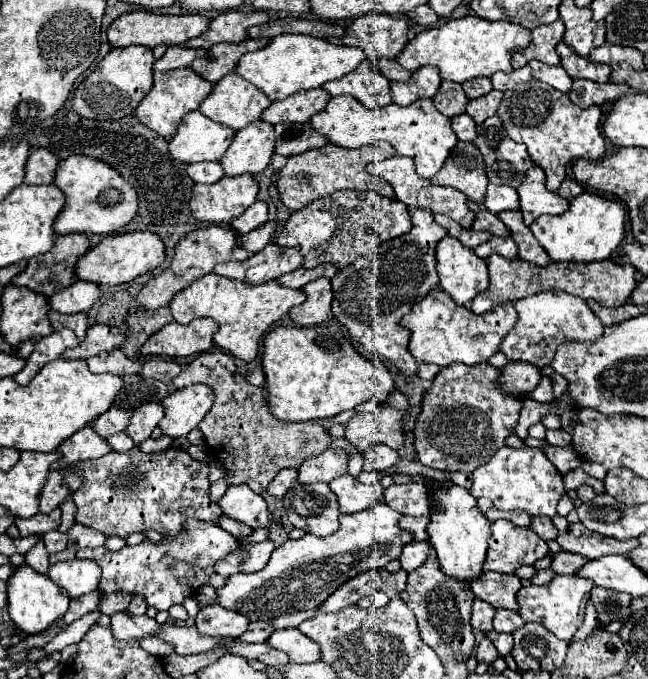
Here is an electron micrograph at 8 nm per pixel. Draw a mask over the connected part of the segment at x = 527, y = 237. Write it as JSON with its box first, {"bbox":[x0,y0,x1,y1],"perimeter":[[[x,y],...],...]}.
{"bbox":[498,210,552,266],"perimeter":[[[518,210],[502,212],[502,214],[498,214],[498,218],[508,226],[512,240],[518,246],[520,260],[530,262],[530,264],[538,264],[538,266],[548,266],[552,262],[550,256],[542,250],[542,246],[538,246],[536,238],[530,234],[530,230],[524,226],[522,214],[518,214]]]}

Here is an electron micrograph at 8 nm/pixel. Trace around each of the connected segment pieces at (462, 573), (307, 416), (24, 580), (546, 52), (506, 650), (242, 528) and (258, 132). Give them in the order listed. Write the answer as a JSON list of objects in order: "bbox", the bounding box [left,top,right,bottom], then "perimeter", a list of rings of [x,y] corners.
[{"bbox":[426,482,490,582],"perimeter":[[[452,482],[432,490],[430,500],[434,502],[434,510],[430,514],[430,524],[426,526],[426,532],[430,544],[438,554],[442,572],[452,574],[458,580],[472,582],[474,578],[478,578],[478,574],[482,574],[482,562],[486,558],[490,538],[490,522],[476,506],[476,498],[466,488],[460,488]]]},{"bbox":[262,326,394,422],"perimeter":[[[278,326],[264,338],[262,370],[266,376],[268,408],[284,422],[332,418],[370,400],[388,398],[394,390],[390,372],[382,364],[362,358],[350,340],[326,326]]]},{"bbox":[8,564,68,634],"perimeter":[[[22,564],[18,568],[14,568],[14,572],[8,578],[8,612],[12,622],[28,632],[28,634],[38,634],[42,630],[46,630],[56,618],[60,618],[62,614],[66,614],[68,610],[68,594],[58,588],[48,576],[38,574],[34,568],[30,568],[28,564]]]},{"bbox":[522,20,564,64],"perimeter":[[[556,20],[554,24],[544,24],[532,30],[532,40],[522,54],[532,60],[542,60],[546,64],[560,64],[560,56],[556,54],[556,44],[562,40],[564,26],[562,20]]]},{"bbox":[484,630,514,656],"perimeter":[[[490,630],[484,634],[486,638],[490,638],[490,642],[496,646],[496,650],[500,652],[500,656],[504,654],[510,654],[512,646],[514,646],[514,640],[512,640],[512,634],[502,634],[502,632],[496,632],[496,630]]]},{"bbox":[218,516,252,538],"perimeter":[[[222,516],[220,518],[220,522],[218,522],[218,526],[222,526],[224,530],[228,530],[234,538],[246,538],[248,534],[252,534],[252,528],[250,526],[246,526],[246,524],[240,524],[240,522],[236,522],[236,520],[230,520],[230,518],[226,518],[226,516]]]},{"bbox":[220,120,274,176],"perimeter":[[[256,120],[238,130],[232,138],[230,148],[220,158],[226,176],[262,172],[270,164],[270,156],[274,154],[274,142],[274,126],[270,126],[268,122]]]}]

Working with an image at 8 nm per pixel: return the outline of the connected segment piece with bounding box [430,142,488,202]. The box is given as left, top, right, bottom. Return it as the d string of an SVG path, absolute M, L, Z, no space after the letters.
M458 142L440 172L434 174L430 182L438 186L456 188L464 192L468 200L482 202L488 186L482 154L472 142Z

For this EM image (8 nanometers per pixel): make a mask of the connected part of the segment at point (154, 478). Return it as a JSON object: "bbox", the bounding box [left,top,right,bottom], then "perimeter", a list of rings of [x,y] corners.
{"bbox":[74,446,222,538],"perimeter":[[[134,446],[128,452],[110,452],[96,460],[80,462],[78,468],[84,472],[84,480],[80,488],[74,492],[76,502],[76,522],[90,526],[104,536],[120,536],[126,538],[134,532],[144,530],[156,530],[162,536],[166,534],[178,534],[182,522],[186,520],[204,520],[204,522],[218,522],[222,516],[222,510],[216,502],[210,500],[210,482],[208,482],[208,464],[194,460],[186,450],[182,448],[168,448],[162,452],[144,454],[138,446]]]}

